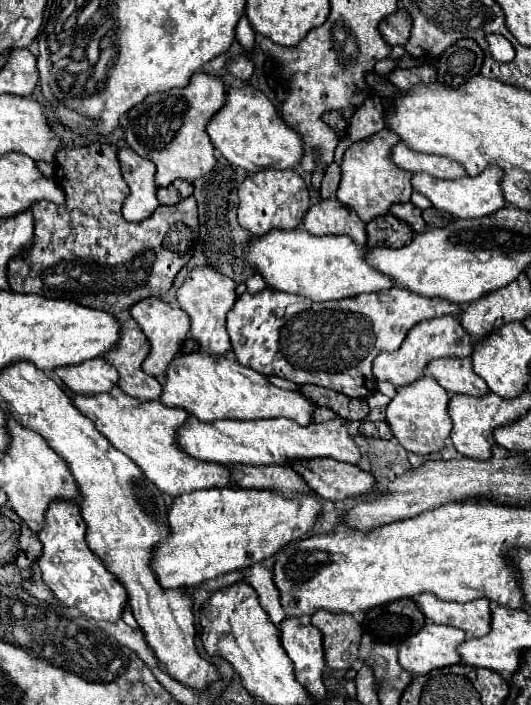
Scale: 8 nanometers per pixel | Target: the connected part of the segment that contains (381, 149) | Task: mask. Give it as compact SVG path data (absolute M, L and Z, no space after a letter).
M382 129L380 133L374 133L362 141L352 143L344 153L344 159L340 163L342 179L340 179L336 197L342 205L354 209L364 223L372 221L378 215L386 215L394 203L410 201L412 173L392 163L392 147L396 143L398 143L398 137L388 129Z

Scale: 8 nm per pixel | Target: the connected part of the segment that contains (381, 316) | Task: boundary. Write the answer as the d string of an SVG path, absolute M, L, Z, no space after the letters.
M266 287L256 295L244 293L236 301L226 317L226 329L240 365L256 369L262 375L288 379L296 385L312 383L348 397L366 399L376 391L372 361L378 353L398 351L406 333L416 323L442 315L456 315L458 311L460 307L454 303L428 299L402 287L324 303Z

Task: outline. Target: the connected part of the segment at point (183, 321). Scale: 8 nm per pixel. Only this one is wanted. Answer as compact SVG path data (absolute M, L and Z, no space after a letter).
M148 297L148 299L142 299L138 303L134 303L130 307L130 315L132 319L140 325L142 333L148 337L150 341L150 353L146 357L146 361L142 363L142 369L144 373L152 375L152 377L158 377L158 375L164 375L166 367L170 365L170 361L176 357L176 353L180 351L180 345L184 339L188 339L188 331L190 331L190 321L188 321L188 315L182 311L182 309L176 309L176 307L170 307L168 303L164 303L160 297Z

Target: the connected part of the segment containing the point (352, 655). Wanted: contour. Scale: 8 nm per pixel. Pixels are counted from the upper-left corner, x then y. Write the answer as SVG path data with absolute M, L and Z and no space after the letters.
M318 611L312 615L312 625L322 631L326 665L334 671L350 669L358 659L358 643L362 627L356 625L352 615Z

